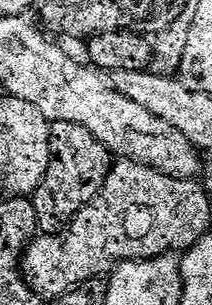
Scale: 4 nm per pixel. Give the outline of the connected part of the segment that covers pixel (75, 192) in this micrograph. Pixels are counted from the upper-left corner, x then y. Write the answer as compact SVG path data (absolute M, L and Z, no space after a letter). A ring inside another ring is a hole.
M57 121L51 125L51 160L49 169L35 191L33 202L39 218L40 228L47 233L59 233L70 224L75 215L86 203L91 203L105 185L107 173L97 177L87 177L87 171L93 171L95 157L91 155L91 139L85 128L69 121ZM81 177L81 181L79 181Z

